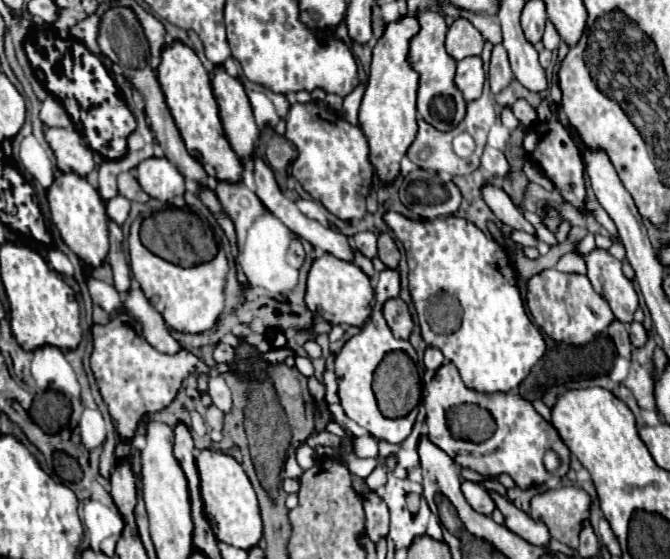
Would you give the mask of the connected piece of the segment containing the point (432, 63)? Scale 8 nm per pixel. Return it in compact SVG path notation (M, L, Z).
M436 11L416 13L416 19L420 23L420 31L410 39L408 63L420 75L418 113L434 129L450 131L450 129L454 129L464 119L464 115L466 115L466 101L464 101L460 89L454 83L456 61L444 49L444 39L446 39L448 25L444 21L444 15L436 13Z

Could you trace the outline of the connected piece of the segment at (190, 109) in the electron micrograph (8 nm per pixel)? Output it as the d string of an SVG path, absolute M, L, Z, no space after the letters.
M174 41L172 45L162 47L160 65L156 67L156 77L164 93L166 105L170 109L170 115L174 117L174 123L190 155L204 167L208 175L214 175L218 181L228 181L228 183L240 181L244 167L240 165L240 159L236 157L224 135L212 83L196 51L184 45L182 41Z

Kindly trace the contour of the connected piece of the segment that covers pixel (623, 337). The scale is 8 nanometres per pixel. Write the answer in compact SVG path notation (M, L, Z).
M614 321L614 323L608 327L608 335L612 337L618 355L630 361L632 345L630 345L630 339L628 339L628 327L626 327L624 323L620 323L620 321Z

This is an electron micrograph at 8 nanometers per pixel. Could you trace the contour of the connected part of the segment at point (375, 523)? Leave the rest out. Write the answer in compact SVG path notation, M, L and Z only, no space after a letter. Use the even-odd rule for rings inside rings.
M378 493L364 495L366 535L376 543L380 535L388 535L388 507Z

